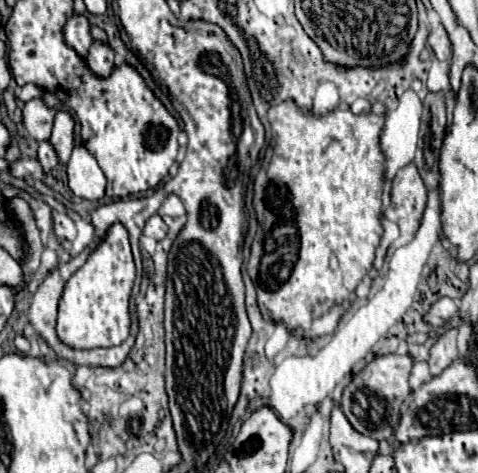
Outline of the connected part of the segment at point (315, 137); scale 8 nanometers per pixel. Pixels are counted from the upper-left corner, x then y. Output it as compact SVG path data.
M281 102L279 106L273 106L269 110L269 124L273 130L273 158L265 170L265 176L259 176L255 182L255 212L259 214L259 234L255 236L255 242L251 246L251 258L247 264L247 272L255 284L257 290L257 304L259 310L267 310L267 314L271 316L273 322L281 322L287 326L287 330L295 332L295 330L303 330L307 332L311 328L311 322L319 316L323 316L325 312L329 312L335 304L345 302L357 288L357 284L369 274L369 270L373 268L373 256L375 256L375 248L381 240L383 234L383 226L381 226L381 188L383 188L383 180L385 180L385 158L379 146L379 134L383 128L383 118L385 116L377 116L373 112L369 114L359 114L355 116L349 108L345 110L333 110L325 116L313 116L309 110L301 110L295 102Z

